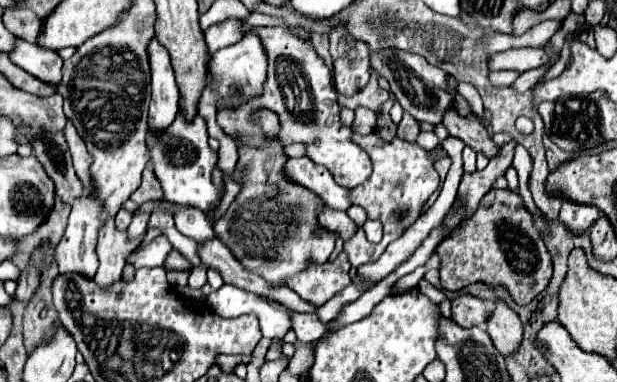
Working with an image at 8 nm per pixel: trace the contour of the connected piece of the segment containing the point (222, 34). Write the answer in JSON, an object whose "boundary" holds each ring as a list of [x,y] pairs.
{"boundary":[[[225,19],[221,23],[211,25],[205,31],[207,47],[211,53],[215,53],[217,49],[243,39],[243,35],[249,35],[249,33],[259,35],[269,59],[267,83],[263,85],[263,95],[259,95],[259,99],[251,99],[251,103],[243,103],[243,107],[221,107],[217,111],[217,123],[231,137],[247,137],[255,143],[261,143],[265,135],[259,131],[257,125],[251,123],[251,111],[261,107],[271,109],[281,119],[279,139],[285,145],[299,143],[299,141],[309,143],[307,157],[327,167],[333,179],[341,187],[351,189],[361,185],[367,179],[367,175],[371,175],[371,159],[367,159],[367,153],[351,141],[351,129],[343,127],[339,121],[337,95],[331,87],[331,75],[323,59],[315,53],[315,49],[309,43],[285,31],[283,27],[251,27],[247,31],[243,27],[245,27],[243,19]]]}

